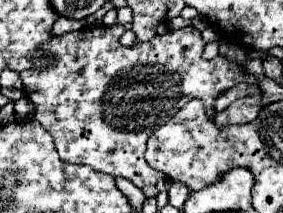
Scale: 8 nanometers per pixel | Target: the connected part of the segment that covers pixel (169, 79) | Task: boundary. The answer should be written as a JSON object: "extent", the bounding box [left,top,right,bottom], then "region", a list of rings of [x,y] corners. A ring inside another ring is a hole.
{"extent":[22,25,260,197],"region":[[[122,25],[112,27],[86,27],[74,33],[66,33],[54,37],[42,45],[42,55],[50,57],[52,63],[42,69],[22,71],[24,95],[34,103],[34,119],[54,137],[56,151],[66,163],[82,163],[90,165],[94,171],[108,173],[114,177],[126,177],[136,187],[144,191],[146,197],[156,197],[156,183],[162,179],[162,173],[150,169],[144,159],[146,141],[150,133],[158,129],[158,125],[166,123],[180,107],[184,107],[190,99],[202,99],[210,115],[214,115],[214,99],[218,93],[238,85],[250,83],[258,85],[260,79],[246,73],[244,67],[224,55],[214,59],[204,59],[204,41],[196,27],[186,27],[180,31],[170,31],[166,35],[154,37],[154,41],[136,43],[134,47],[122,47],[120,35],[124,33]]]}

